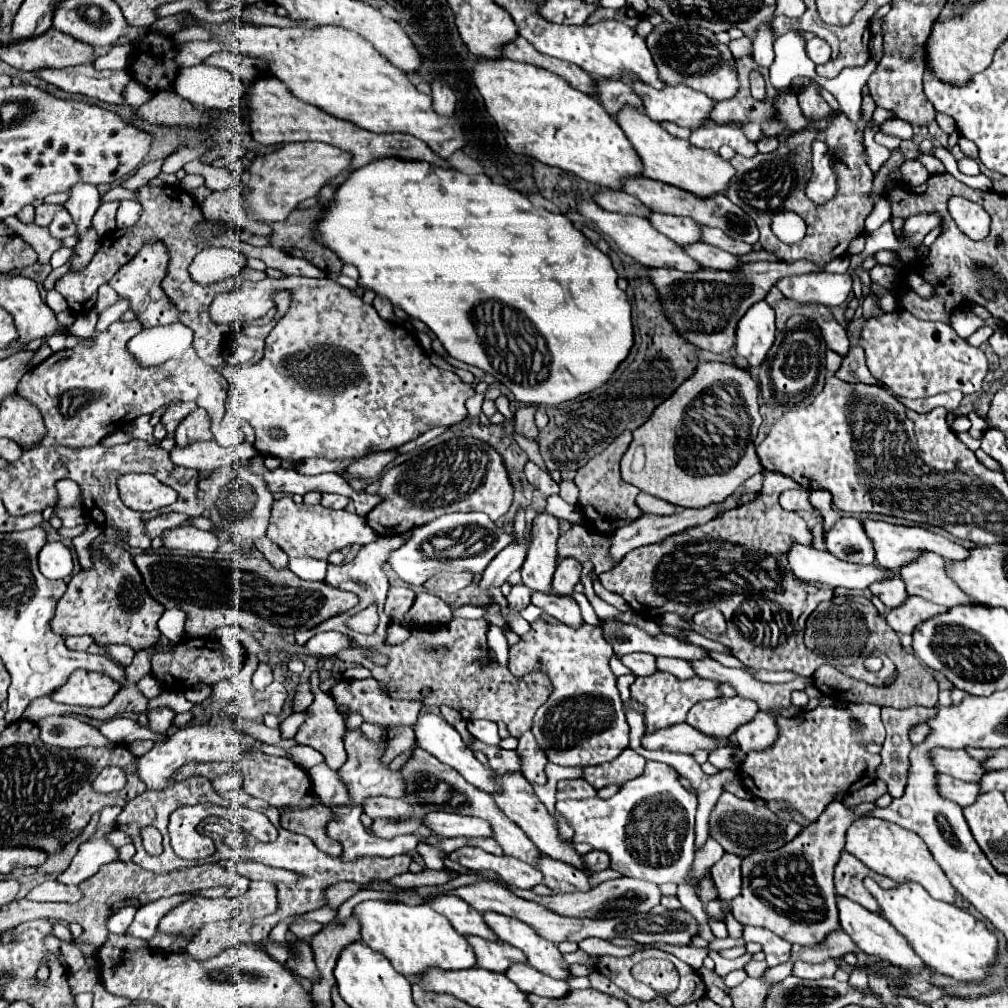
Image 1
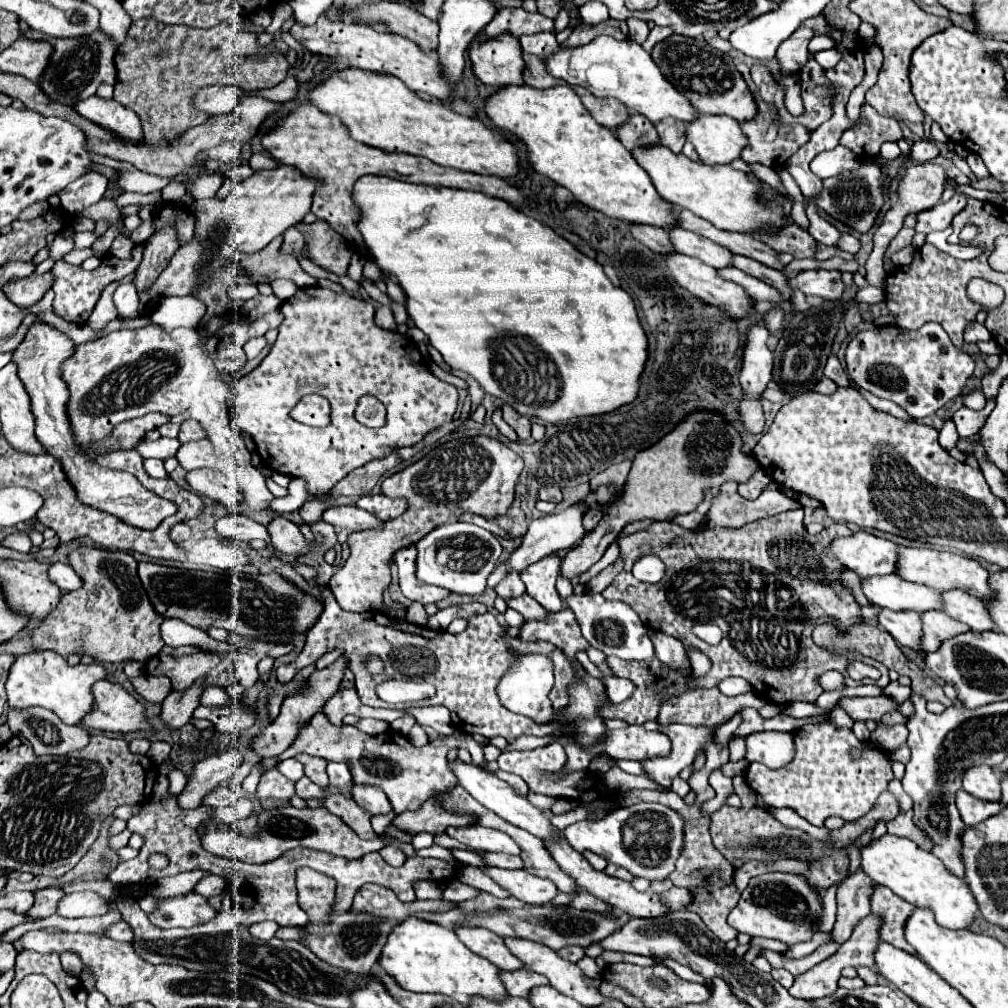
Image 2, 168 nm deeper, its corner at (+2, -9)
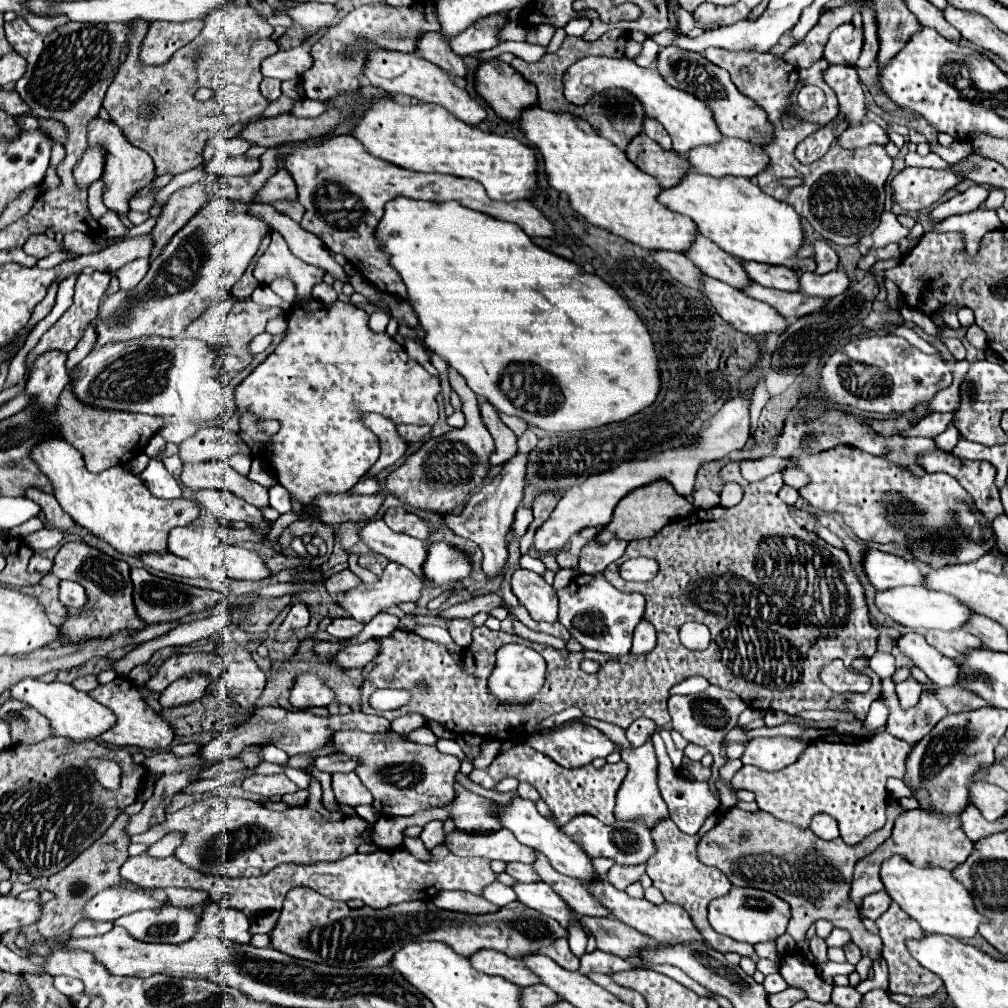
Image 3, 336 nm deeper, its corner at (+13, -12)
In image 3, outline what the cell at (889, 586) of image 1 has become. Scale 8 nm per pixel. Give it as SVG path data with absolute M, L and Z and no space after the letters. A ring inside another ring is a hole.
M909 632L897 640L897 646L903 654L909 656L909 660L919 666L931 682L935 682L941 688L955 686L961 680L961 668L941 652L937 652L933 646L927 644L923 634Z

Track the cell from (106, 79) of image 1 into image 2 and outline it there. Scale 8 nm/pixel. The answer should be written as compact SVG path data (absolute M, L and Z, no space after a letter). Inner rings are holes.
M92 95L84 101L78 101L74 107L82 117L104 125L106 129L114 131L116 135L130 139L130 141L140 141L142 139L142 127L140 119L132 109L120 105L116 99L104 99L98 95Z

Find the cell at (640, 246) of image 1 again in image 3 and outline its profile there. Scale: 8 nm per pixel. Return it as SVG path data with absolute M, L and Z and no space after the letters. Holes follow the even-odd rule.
M703 276L703 294L713 302L719 316L729 322L739 332L751 336L783 334L787 330L787 320L769 304L745 296L737 288Z

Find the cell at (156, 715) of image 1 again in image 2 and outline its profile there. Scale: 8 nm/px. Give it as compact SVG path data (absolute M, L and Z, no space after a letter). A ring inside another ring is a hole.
M198 681L188 691L172 691L162 703L162 711L160 711L162 723L170 729L184 727L190 721L192 711L198 707L198 699L200 699L202 689L204 689L202 681Z

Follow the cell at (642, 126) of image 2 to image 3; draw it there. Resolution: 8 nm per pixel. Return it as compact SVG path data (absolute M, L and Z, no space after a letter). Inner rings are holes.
M639 134L631 140L627 156L637 168L655 176L663 188L677 186L683 180L683 176L691 170L691 164L685 156L677 156L673 150L657 146L645 134Z

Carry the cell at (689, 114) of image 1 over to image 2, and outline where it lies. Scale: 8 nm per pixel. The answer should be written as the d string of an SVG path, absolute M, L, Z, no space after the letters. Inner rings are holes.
M700 115L696 121L688 121L686 139L696 147L700 161L706 165L730 163L740 157L746 137L742 135L738 121L720 115Z

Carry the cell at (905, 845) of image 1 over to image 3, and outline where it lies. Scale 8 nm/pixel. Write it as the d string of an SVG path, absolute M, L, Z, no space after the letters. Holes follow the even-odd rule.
M893 856L881 866L881 880L889 896L913 918L927 934L943 934L957 940L973 938L985 916L981 916L967 888L943 868L917 868L901 856Z

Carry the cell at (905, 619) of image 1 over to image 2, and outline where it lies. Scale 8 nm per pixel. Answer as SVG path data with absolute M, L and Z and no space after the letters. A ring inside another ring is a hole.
M930 611L930 613L922 613L922 629L924 629L924 637L920 639L920 645L924 645L926 651L934 651L938 649L938 645L948 639L954 637L956 633L964 633L970 631L968 625L948 617L942 611Z

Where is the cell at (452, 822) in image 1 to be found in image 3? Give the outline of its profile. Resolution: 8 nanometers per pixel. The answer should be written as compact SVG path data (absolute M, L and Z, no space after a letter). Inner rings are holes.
M499 830L487 834L469 834L469 832L451 832L445 838L445 844L457 856L483 856L489 860L503 860L503 862L523 862L533 864L535 852L523 846L513 832Z

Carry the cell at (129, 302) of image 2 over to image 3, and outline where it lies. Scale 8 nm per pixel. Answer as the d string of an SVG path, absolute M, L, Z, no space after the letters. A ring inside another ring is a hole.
M141 258L141 260L133 260L133 262L125 264L123 268L119 268L119 270L115 272L115 276L117 276L117 280L119 280L121 290L131 290L131 288L135 288L135 286L145 278L145 274L147 274L147 270L149 270L149 264L151 264L149 258Z

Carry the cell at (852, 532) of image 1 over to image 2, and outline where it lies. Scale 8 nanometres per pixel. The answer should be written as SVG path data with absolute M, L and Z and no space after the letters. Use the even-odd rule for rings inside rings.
M868 531L838 537L830 543L832 555L860 577L888 575L896 571L896 543Z

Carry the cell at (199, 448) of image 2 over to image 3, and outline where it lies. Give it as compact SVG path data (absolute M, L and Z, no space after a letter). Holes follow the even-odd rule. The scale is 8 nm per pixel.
M205 462L205 464L185 464L181 482L195 490L203 488L213 488L213 490L223 490L223 492L233 492L235 496L241 496L245 502L257 506L257 508L267 508L269 506L269 496L263 486L257 482L251 482L247 476L237 474L229 464L225 462Z

